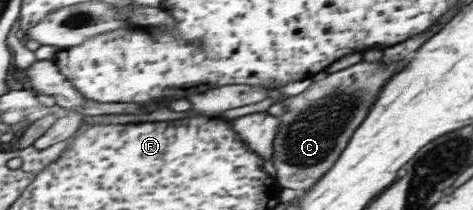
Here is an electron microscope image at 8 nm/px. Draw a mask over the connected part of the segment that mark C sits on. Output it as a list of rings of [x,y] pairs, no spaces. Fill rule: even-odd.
[[[360,61],[341,71],[327,74],[321,81],[311,83],[305,89],[305,95],[299,93],[295,97],[285,97],[281,105],[287,111],[277,116],[279,126],[275,130],[272,147],[272,164],[280,187],[296,191],[313,187],[347,147],[352,133],[363,123],[365,116],[368,115],[369,105],[373,105],[373,99],[379,95],[385,81],[397,71],[401,71],[403,65],[404,61],[393,65],[387,65],[383,61],[379,63]]]

